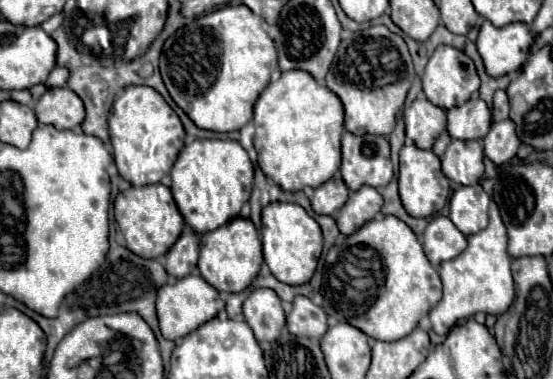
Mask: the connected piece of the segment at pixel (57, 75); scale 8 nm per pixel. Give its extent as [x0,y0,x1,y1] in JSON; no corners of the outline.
[45,65,69,87]

